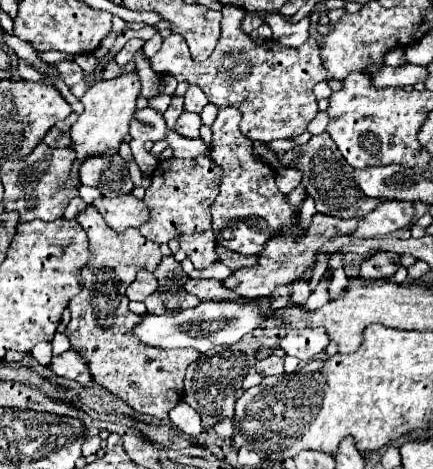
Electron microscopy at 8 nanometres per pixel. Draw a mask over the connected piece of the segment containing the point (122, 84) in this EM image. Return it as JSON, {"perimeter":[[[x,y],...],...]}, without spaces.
{"perimeter":[[[124,73],[112,81],[100,81],[94,83],[82,97],[84,113],[76,119],[76,123],[70,127],[70,149],[76,153],[76,159],[70,167],[66,187],[80,187],[78,169],[80,165],[94,155],[104,155],[106,151],[118,151],[124,135],[128,133],[130,119],[136,111],[136,97],[140,95],[140,79],[136,73]]]}

